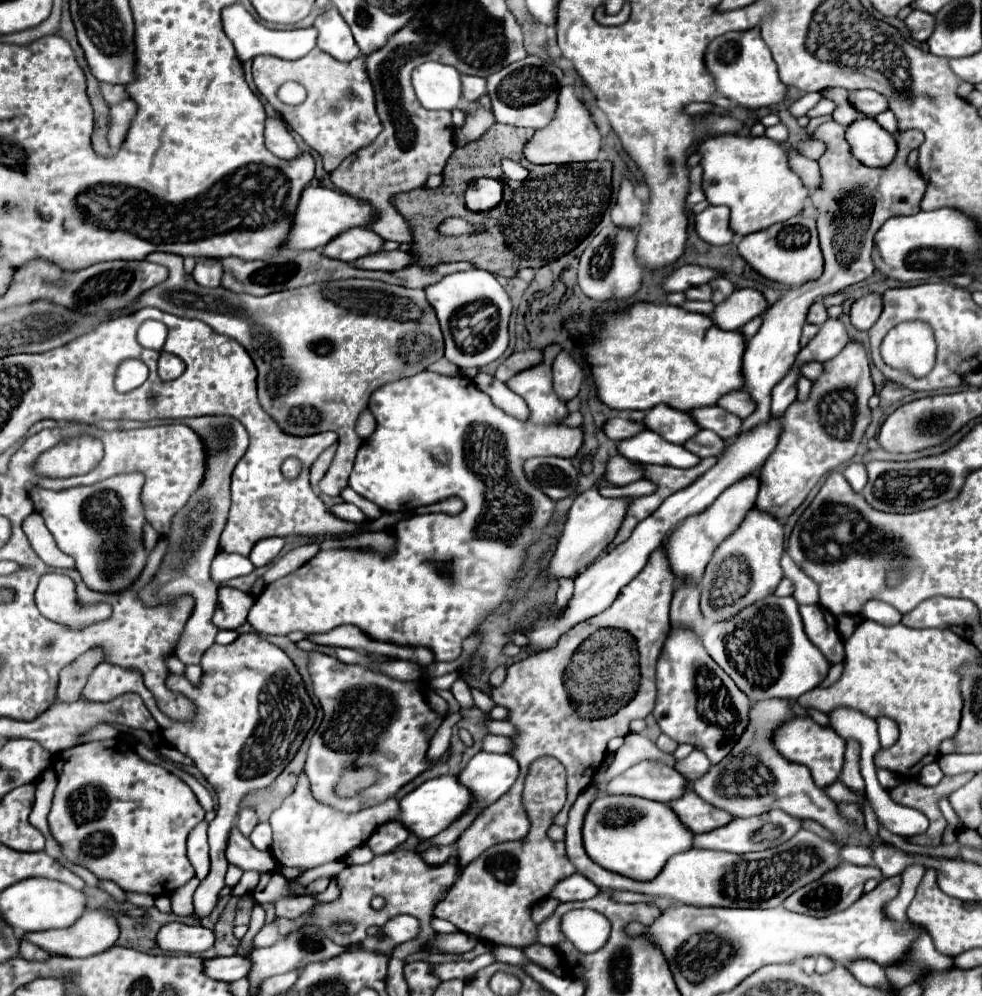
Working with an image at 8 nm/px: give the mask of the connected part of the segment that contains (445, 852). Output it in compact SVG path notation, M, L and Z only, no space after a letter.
M432 845L432 847L428 847L426 851L422 851L420 855L422 855L422 859L424 859L426 863L436 865L436 863L444 863L444 861L450 859L452 847L450 847L450 845L446 845L446 847L436 847L436 845Z

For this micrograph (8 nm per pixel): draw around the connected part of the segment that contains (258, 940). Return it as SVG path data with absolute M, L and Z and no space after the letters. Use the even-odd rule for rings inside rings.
M264 925L258 931L258 935L254 937L254 949L258 949L258 947L272 947L274 943L278 943L278 939L286 939L286 937L280 935L274 925Z

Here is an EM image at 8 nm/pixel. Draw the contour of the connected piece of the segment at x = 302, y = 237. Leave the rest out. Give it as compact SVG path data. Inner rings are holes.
M306 187L300 195L292 227L288 231L288 237L282 243L282 249L316 249L326 245L330 239L340 235L342 231L350 227L364 227L368 221L374 219L374 211L368 203L356 201L354 197L340 193L336 189L326 189L326 187Z

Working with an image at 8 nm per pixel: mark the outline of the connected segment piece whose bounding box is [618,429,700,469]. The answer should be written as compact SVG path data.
M644 429L640 431L640 435L634 435L630 439L618 441L618 453L632 461L640 461L640 463L652 461L654 465L670 465L682 469L694 467L700 461L700 457L692 455L682 445L668 443L650 429Z

